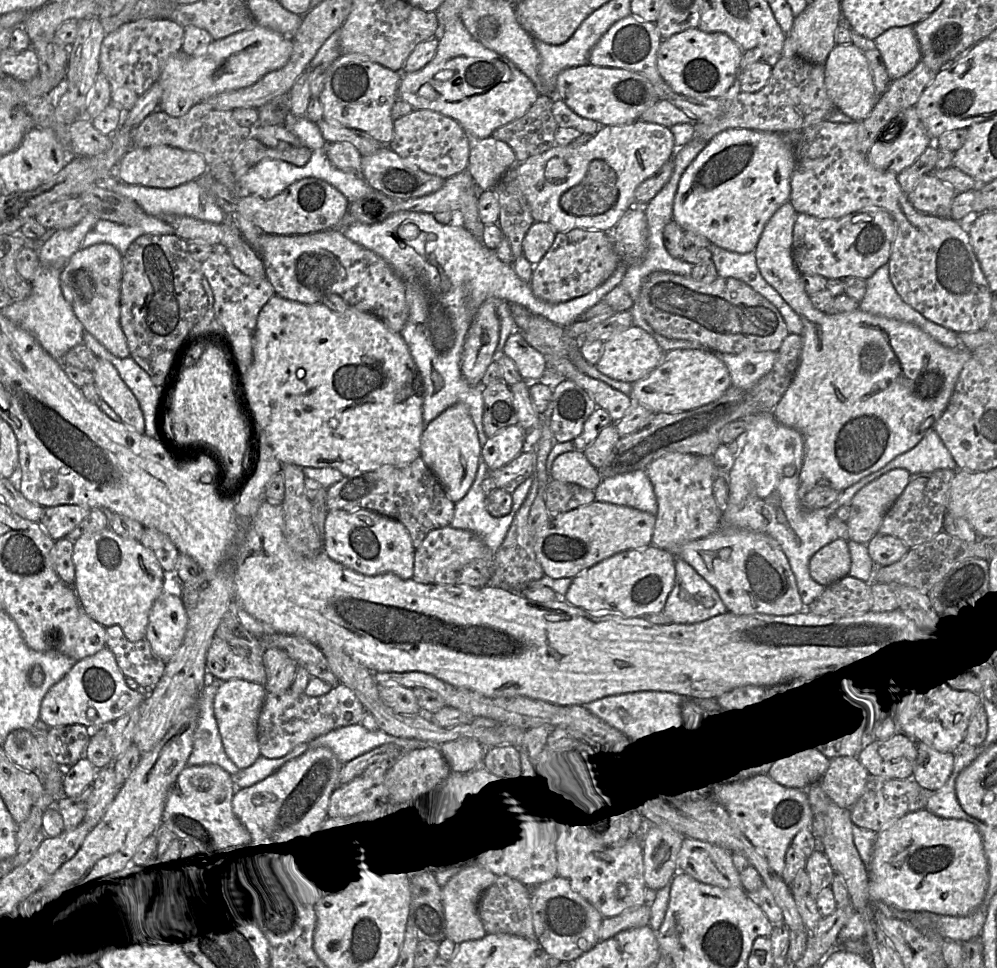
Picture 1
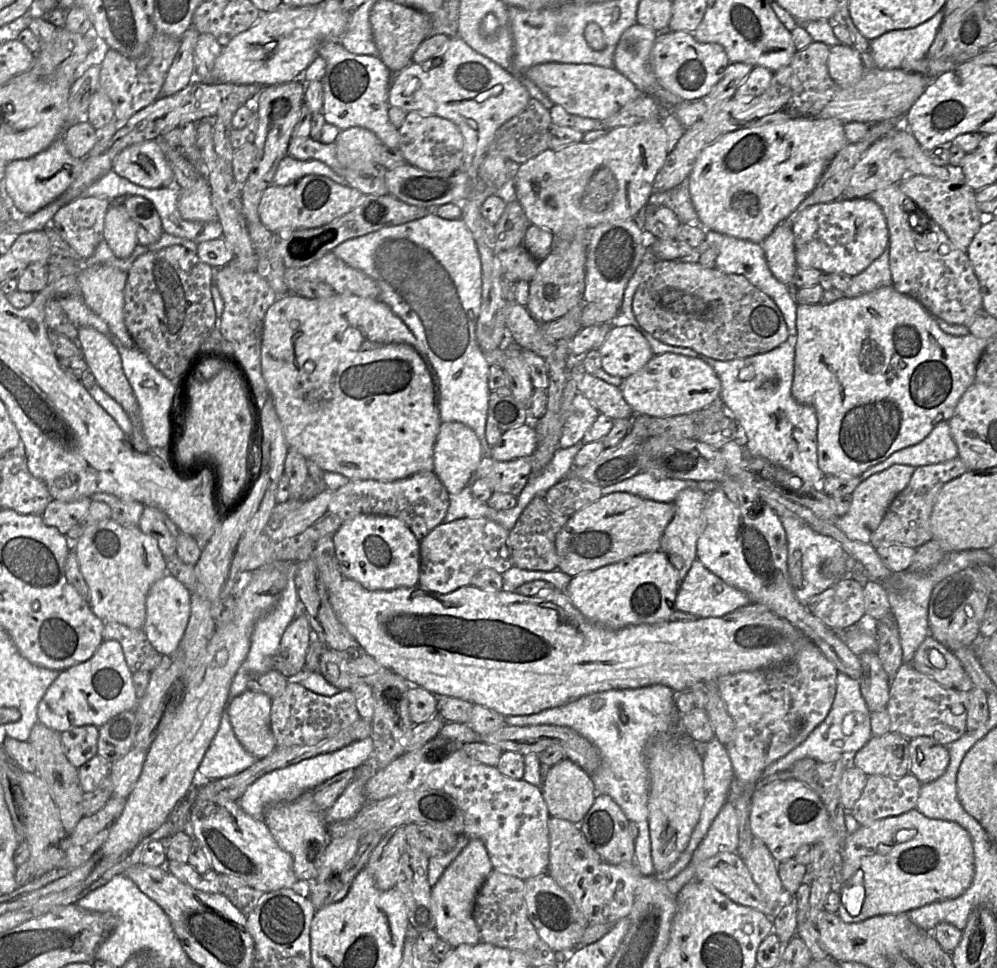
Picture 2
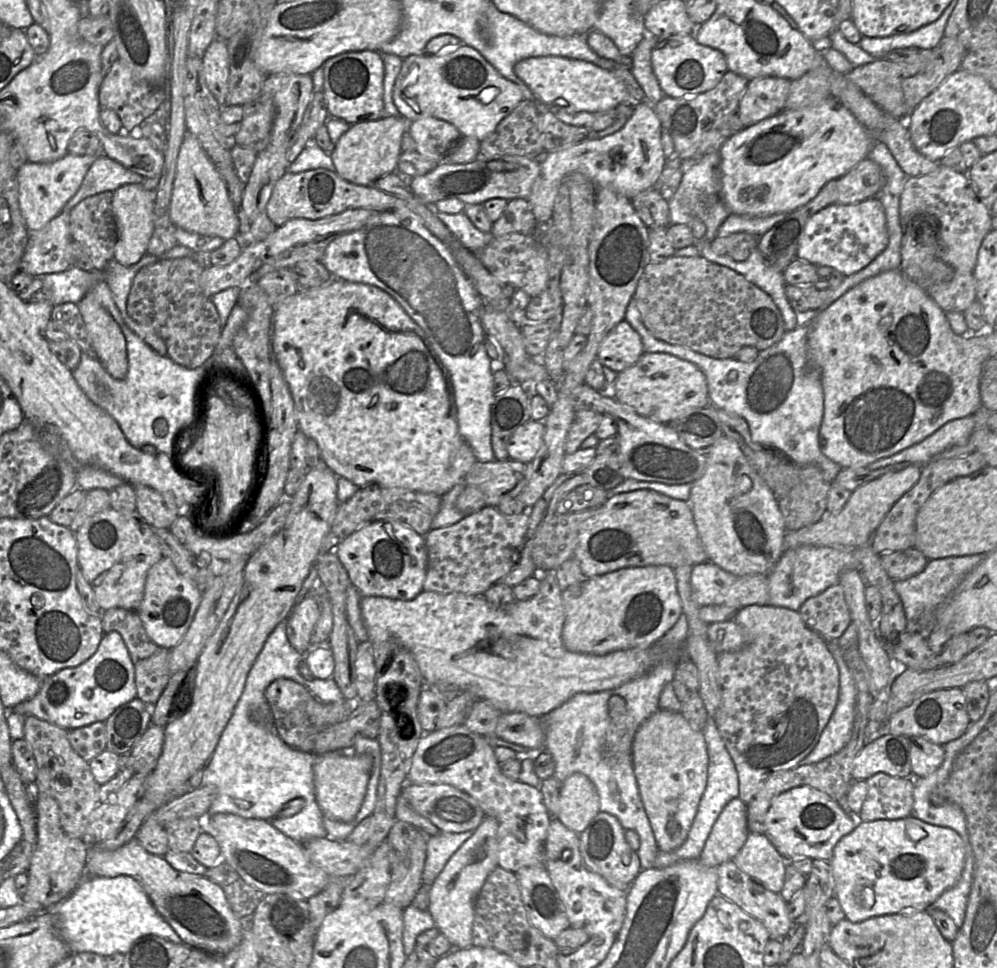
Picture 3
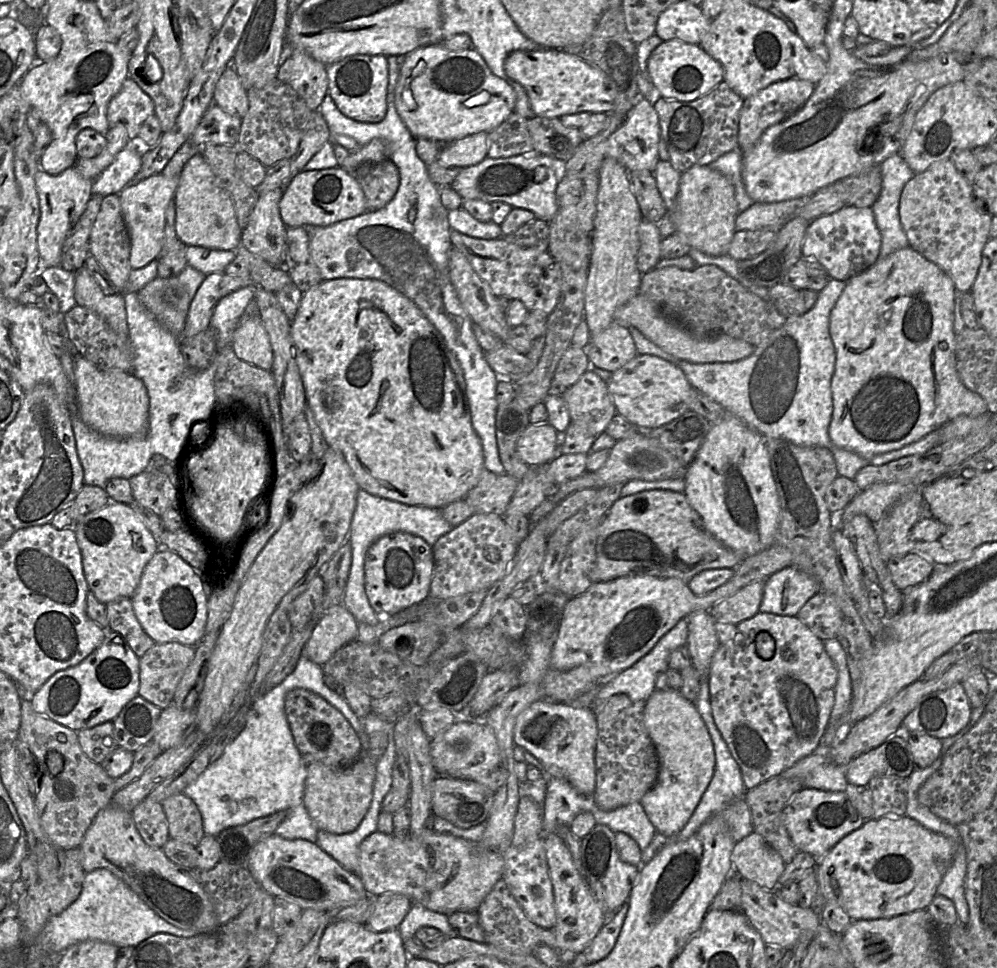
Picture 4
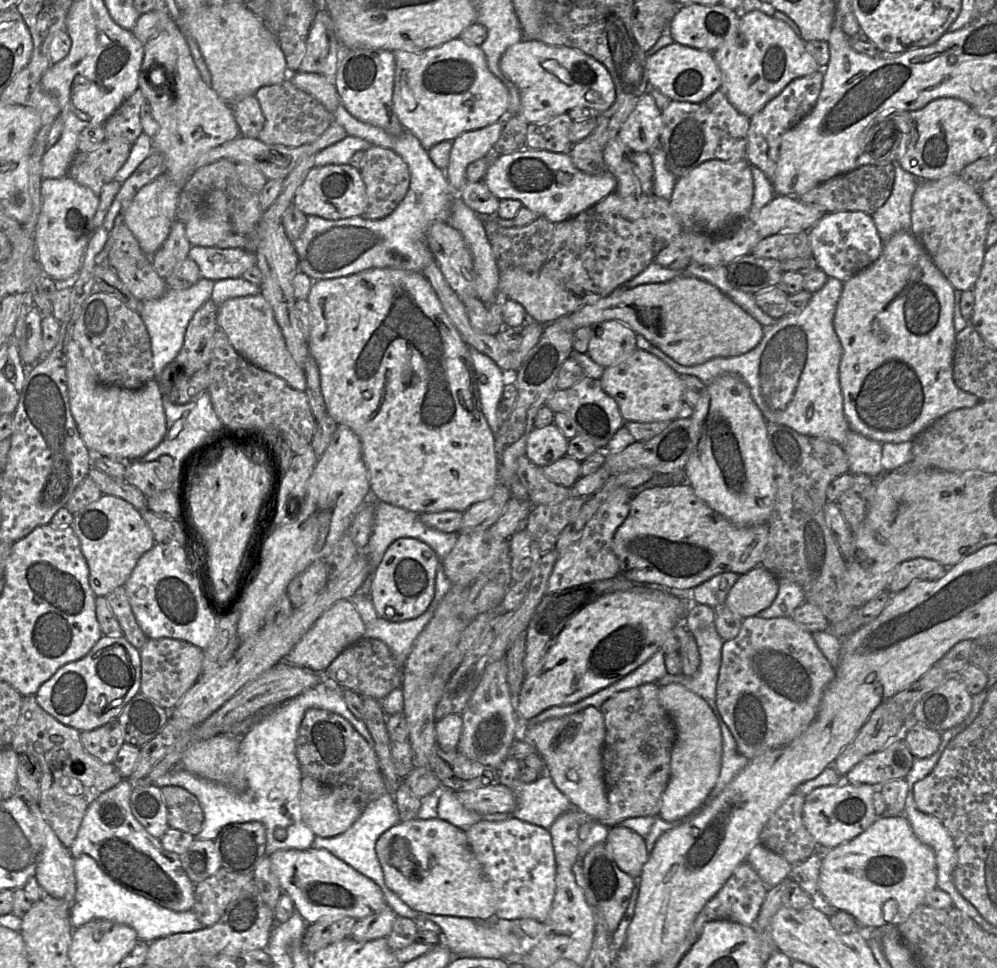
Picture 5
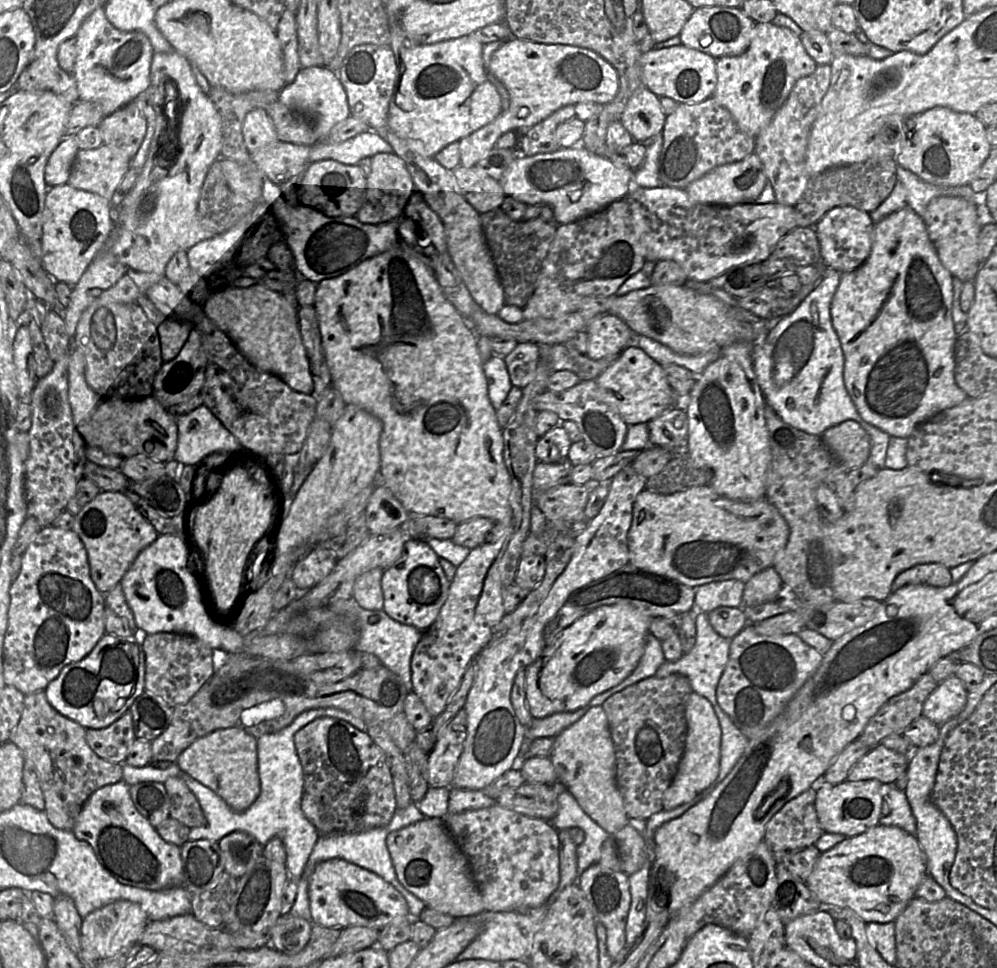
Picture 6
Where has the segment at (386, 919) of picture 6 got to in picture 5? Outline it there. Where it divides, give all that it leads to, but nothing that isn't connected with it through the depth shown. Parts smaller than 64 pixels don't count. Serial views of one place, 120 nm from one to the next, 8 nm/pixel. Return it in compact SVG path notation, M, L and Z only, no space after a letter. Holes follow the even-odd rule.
M325 849L277 850L269 855L284 893L289 895L308 924L345 917L360 920L386 905L379 886Z

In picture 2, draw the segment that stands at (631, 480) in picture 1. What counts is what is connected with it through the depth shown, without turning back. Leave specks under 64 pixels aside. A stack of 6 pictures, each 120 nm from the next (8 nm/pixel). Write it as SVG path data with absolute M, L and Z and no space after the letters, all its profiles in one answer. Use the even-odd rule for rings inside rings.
M640 472L629 479L603 487L602 494L606 496L622 492L656 502L674 503L679 492L684 489L694 488L709 494L717 485L713 481L662 479L656 478L647 472Z

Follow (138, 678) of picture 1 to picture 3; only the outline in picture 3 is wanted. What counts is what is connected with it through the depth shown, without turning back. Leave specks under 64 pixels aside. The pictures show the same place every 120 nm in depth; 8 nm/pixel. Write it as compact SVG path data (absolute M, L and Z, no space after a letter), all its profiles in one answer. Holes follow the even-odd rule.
M110 608L102 616L104 633L118 632L134 664L156 653L159 647L148 637L142 621L134 610Z

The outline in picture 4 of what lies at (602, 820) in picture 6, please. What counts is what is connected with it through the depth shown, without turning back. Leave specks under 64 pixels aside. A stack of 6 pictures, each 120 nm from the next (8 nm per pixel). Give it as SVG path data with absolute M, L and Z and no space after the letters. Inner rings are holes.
M542 700L531 704L519 714L513 737L516 745L541 762L547 776L562 778L578 792L593 795L596 790L597 736L597 719L592 709Z

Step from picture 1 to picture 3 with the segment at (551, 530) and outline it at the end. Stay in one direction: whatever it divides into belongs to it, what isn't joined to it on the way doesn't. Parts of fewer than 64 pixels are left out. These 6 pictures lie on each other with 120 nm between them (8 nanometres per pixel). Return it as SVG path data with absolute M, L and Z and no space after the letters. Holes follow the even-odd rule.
M636 490L631 492L610 495L605 500L605 502L599 505L598 507L587 510L592 510L592 514L580 526L577 538L577 545L573 555L573 557L578 560L582 573L586 578L606 574L609 572L613 572L628 567L668 565L674 569L681 565L694 566L696 564L709 561L707 554L701 544L689 502L673 499L653 490Z

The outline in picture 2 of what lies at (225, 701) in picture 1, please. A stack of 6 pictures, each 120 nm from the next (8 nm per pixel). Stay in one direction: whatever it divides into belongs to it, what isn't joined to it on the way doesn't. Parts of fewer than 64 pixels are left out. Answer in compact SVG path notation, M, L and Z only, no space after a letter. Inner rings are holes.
M247 689L229 700L226 711L236 738L248 753L260 759L273 751L276 741L271 730L271 698L268 695Z

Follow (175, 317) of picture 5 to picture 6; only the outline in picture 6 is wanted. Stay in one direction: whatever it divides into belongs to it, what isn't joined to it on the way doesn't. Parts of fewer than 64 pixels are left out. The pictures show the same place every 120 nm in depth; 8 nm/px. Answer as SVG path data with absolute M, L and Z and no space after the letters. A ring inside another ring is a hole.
M166 318L157 326L163 363L174 359L189 337L192 326L174 318Z

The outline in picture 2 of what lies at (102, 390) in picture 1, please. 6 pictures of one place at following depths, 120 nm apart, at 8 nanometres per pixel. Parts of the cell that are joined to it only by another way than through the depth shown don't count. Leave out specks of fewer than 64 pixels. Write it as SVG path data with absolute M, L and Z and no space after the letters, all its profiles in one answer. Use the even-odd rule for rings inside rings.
M79 327L77 342L82 350L82 356L95 382L121 405L129 417L132 424L132 433L130 438L133 447L137 451L147 452L150 449L150 445L148 444L143 432L139 404L131 385L125 376L119 351L113 343L111 336L104 335L92 327Z

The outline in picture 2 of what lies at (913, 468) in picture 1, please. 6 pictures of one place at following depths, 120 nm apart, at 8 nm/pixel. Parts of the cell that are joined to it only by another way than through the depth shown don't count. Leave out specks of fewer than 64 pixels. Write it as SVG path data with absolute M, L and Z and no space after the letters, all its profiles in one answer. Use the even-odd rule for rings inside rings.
M947 421L940 422L921 442L894 452L886 460L865 470L860 479L863 481L896 464L916 468L946 462L957 456L958 450L951 436L949 424Z

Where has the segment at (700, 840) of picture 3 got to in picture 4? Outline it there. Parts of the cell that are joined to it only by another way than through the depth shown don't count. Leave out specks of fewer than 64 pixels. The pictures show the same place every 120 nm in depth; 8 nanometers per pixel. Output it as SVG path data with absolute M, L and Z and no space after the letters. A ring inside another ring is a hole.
M708 677L701 678L700 689L699 689L697 700L695 702L695 706L704 724L707 727L707 730L709 732L709 735L713 743L714 755L715 755L715 768L714 768L712 779L709 785L707 786L705 792L703 793L699 804L697 805L695 811L693 812L692 816L690 817L686 825L678 833L670 836L665 836L657 832L653 840L648 845L648 847L644 851L642 851L642 859L641 859L642 864L646 864L650 862L664 846L672 843L681 842L690 838L705 821L707 821L713 815L722 812L725 809L725 807L733 800L743 797L746 791L739 765L737 764L736 760L733 758L726 742L722 738L719 730L715 725L713 715L712 715L712 710L711 710Z

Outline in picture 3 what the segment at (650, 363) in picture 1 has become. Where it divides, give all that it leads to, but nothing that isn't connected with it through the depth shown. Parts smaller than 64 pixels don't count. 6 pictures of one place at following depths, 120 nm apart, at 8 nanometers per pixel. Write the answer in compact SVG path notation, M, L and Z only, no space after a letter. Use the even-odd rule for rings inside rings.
M619 322L602 341L596 358L617 373L634 365L644 354L638 332L627 322Z

